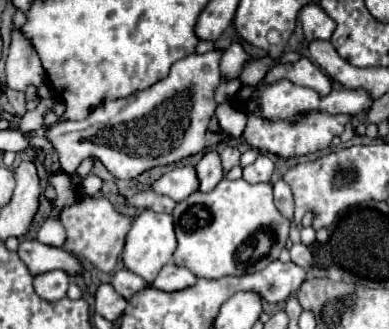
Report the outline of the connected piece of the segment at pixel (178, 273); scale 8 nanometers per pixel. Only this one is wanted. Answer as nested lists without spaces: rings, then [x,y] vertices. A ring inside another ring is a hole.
[[[167,263],[157,275],[157,279],[153,281],[153,287],[165,293],[173,293],[195,285],[195,281],[197,277],[187,267],[175,267],[175,263]]]

